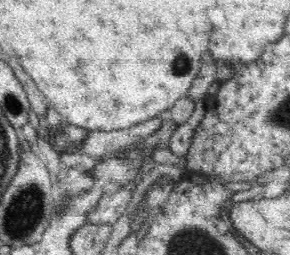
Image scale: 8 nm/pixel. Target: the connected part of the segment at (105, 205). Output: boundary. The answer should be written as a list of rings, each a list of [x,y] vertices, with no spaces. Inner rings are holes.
[[[111,182],[106,185],[104,191],[105,193],[103,193],[103,197],[99,198],[95,211],[91,211],[87,215],[87,222],[91,224],[113,225],[119,217],[126,215],[127,203],[132,199],[132,190]]]

